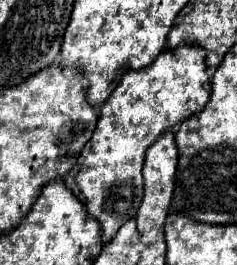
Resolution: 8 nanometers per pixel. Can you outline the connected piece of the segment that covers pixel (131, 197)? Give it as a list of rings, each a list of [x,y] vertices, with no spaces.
[[[180,43],[174,49],[164,49],[146,69],[128,71],[100,107],[96,131],[84,145],[76,167],[72,167],[64,183],[84,203],[88,213],[98,219],[106,241],[128,219],[136,217],[144,197],[142,165],[150,143],[208,103],[210,77],[206,69],[206,51],[198,45]]]

